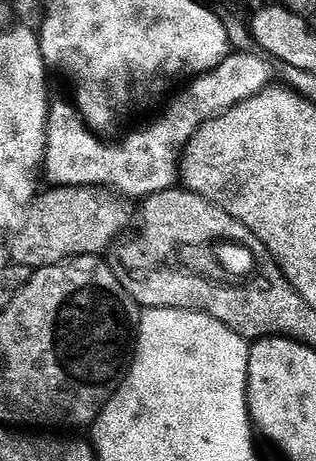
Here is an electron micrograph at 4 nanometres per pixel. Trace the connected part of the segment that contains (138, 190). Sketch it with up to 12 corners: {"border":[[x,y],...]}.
{"border":[[230,54],[117,144],[53,99],[42,165],[52,186],[147,198],[177,187],[208,120],[273,83]]}

